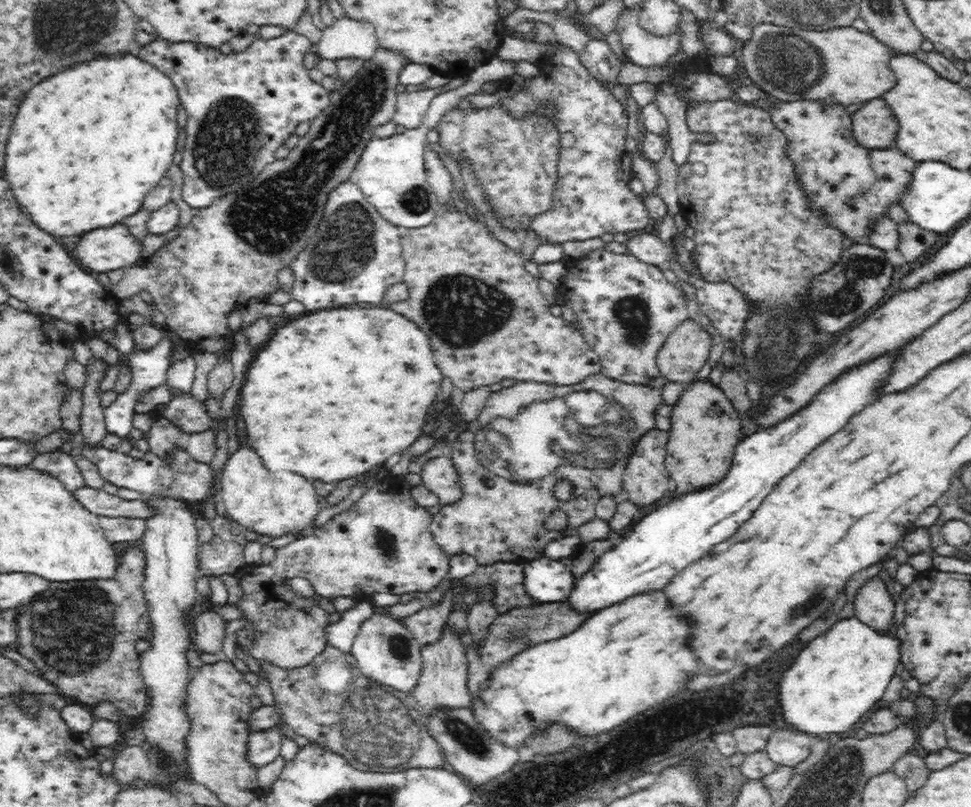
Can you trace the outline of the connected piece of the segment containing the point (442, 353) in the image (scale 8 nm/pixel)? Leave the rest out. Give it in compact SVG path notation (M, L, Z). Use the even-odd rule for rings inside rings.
M446 210L436 215L428 226L403 230L401 243L403 248L402 258L404 259L405 267L402 281L408 287L407 299L404 299L402 302L390 303L389 305L382 301L377 305L366 304L366 306L377 306L382 309L389 309L398 314L403 314L408 319L412 319L414 323L417 323L418 327L430 338L430 343L432 343L434 349L434 355L437 358L438 367L441 368L443 376L450 379L456 388L460 388L460 390L463 391L474 390L480 386L492 386L492 384L502 382L504 378L560 386L576 385L582 382L584 378L601 372L599 356L589 349L584 338L575 330L575 327L564 319L552 315L549 303L545 299L545 296L542 295L542 292L540 292L538 280L536 280L530 272L526 271L526 268L524 268L524 261L522 257L520 257L520 254L518 254L516 250L512 250L512 248L500 242L500 240L484 226L484 223L485 221L480 222L480 220L477 220L475 215L471 216L466 212L457 210Z

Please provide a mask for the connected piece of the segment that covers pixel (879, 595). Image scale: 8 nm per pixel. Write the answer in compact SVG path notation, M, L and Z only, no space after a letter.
M874 576L862 584L862 588L856 592L856 598L853 602L854 614L860 621L866 625L873 626L876 629L886 631L892 622L894 616L894 599L888 594L888 586L882 580L882 576Z

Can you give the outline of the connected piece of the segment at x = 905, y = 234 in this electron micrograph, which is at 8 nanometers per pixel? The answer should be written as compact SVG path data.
M910 221L898 223L897 231L899 236L897 249L902 252L902 256L907 262L914 261L922 256L928 248L936 243L936 238L938 238L936 234L932 234L929 230L923 229Z

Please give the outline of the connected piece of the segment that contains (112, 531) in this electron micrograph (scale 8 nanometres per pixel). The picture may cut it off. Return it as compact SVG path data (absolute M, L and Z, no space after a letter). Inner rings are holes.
M99 516L98 520L106 540L111 543L139 541L144 536L144 532L146 532L147 520L142 520L141 518Z

